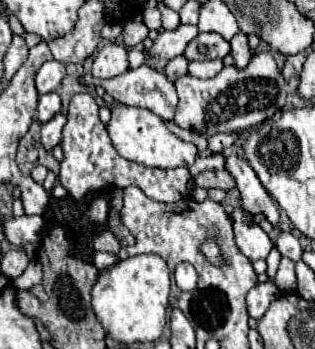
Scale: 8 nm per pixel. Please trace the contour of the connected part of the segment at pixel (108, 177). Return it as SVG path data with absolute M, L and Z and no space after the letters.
M88 92L75 94L69 104L67 124L63 128L63 154L65 158L61 162L59 182L75 200L83 200L87 194L93 194L95 190L127 186L137 186L149 198L165 204L173 204L189 196L187 182L191 174L187 168L147 168L137 162L129 162L117 154L107 134L107 128L99 120L99 106Z

